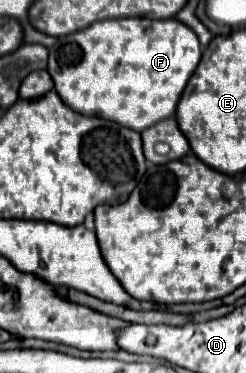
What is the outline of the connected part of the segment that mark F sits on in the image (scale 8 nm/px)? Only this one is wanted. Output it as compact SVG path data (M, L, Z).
M115 18L91 24L85 30L61 36L49 50L49 74L55 82L55 90L61 100L75 112L87 116L99 116L119 122L131 130L145 130L151 124L173 116L179 104L179 96L187 86L201 60L201 44L197 34L183 22L149 20L149 18Z

